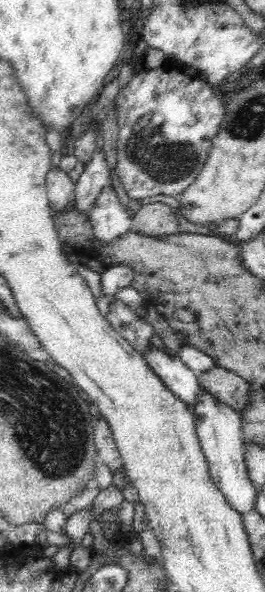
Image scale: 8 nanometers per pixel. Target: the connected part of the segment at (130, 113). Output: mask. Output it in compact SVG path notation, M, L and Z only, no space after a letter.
M139 68L129 84L116 95L113 106L117 122L115 147L118 162L115 171L127 195L138 201L155 195L179 199L183 190L197 179L205 165L213 138L220 130L225 104L218 91L202 76L191 79L177 68Z

